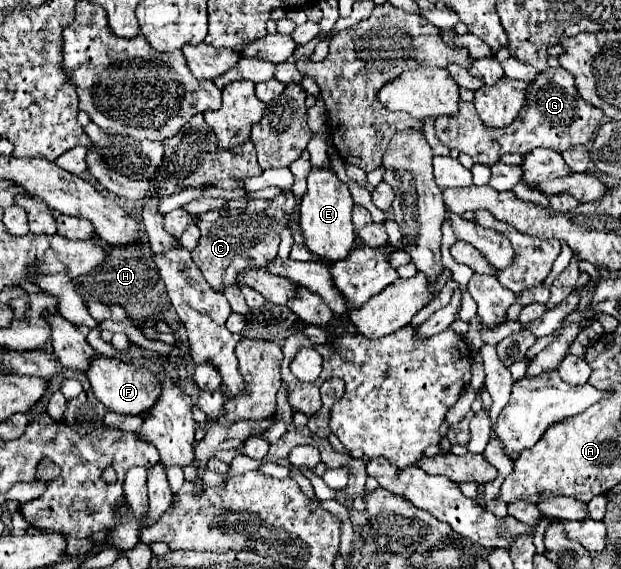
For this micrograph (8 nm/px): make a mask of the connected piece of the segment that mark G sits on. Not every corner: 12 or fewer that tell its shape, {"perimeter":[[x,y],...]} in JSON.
{"perimeter":[[562,66],[528,84],[516,122],[482,126],[472,102],[436,136],[474,162],[588,144],[602,110]]}

